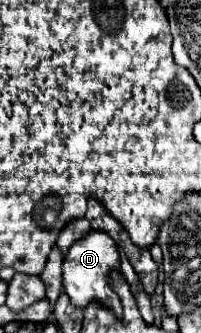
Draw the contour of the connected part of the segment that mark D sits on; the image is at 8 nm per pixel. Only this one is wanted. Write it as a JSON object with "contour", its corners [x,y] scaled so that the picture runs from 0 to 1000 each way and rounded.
{"contour":[[[443,691],[413,715],[363,727],[343,757],[313,775],[313,829],[303,829],[313,865],[333,889],[353,895],[363,919],[423,925],[443,907],[493,901],[552,931],[572,931],[582,949],[602,949],[592,895],[562,883],[542,859],[542,817],[562,805],[592,805],[592,745],[562,727],[562,715],[542,715],[542,703],[522,703],[512,691]]]}

